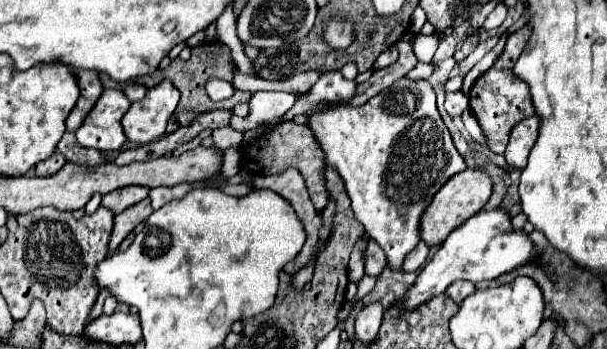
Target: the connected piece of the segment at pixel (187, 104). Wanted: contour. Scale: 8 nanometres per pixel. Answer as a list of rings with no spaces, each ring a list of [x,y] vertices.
[[[205,42],[202,46],[194,48],[190,60],[186,60],[186,62],[180,60],[180,58],[172,60],[166,70],[158,70],[158,72],[146,76],[146,78],[144,78],[144,86],[152,86],[152,84],[156,84],[156,82],[160,82],[160,80],[164,80],[164,78],[172,80],[172,84],[180,90],[180,104],[178,104],[178,110],[176,110],[174,118],[176,118],[176,122],[178,122],[180,126],[186,126],[186,122],[192,122],[192,118],[194,118],[196,114],[221,108],[233,109],[237,104],[247,103],[250,99],[250,92],[235,90],[234,95],[227,100],[220,102],[210,101],[205,90],[205,84],[206,80],[212,78],[212,76],[218,76],[218,78],[228,80],[228,82],[233,81],[234,66],[230,48],[224,46],[224,44],[220,44],[220,42]]]

